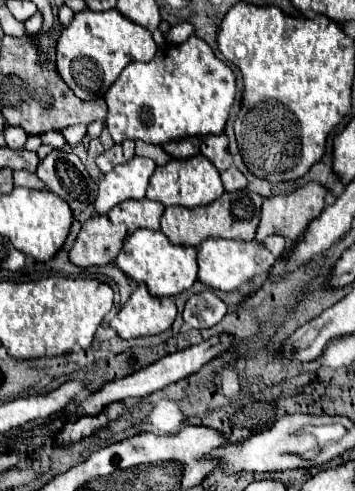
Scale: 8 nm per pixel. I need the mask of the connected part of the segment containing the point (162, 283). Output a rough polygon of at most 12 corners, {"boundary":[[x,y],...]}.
{"boundary":[[138,229],[116,265],[152,295],[176,297],[198,273],[196,247]]}

